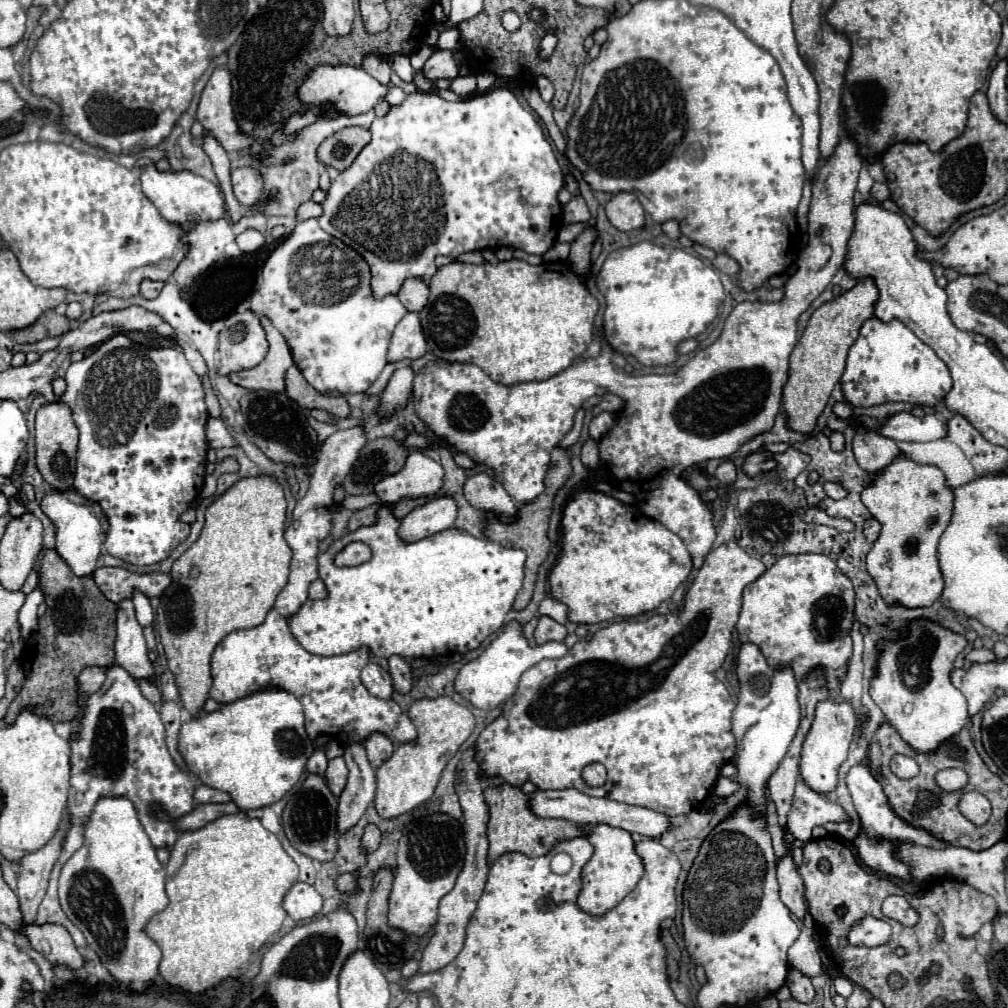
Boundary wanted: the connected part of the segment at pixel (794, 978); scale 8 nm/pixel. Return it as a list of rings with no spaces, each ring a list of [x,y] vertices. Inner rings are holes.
[[[796,968],[790,970],[786,986],[790,988],[794,1000],[798,1000],[798,1002],[812,1002],[814,1000],[814,986],[812,986],[810,978],[804,976],[800,970],[796,970]]]

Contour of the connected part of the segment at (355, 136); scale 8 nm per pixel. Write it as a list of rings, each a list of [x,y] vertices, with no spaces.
[[[342,128],[320,144],[316,156],[326,166],[346,170],[358,156],[358,152],[368,144],[368,140],[370,132],[366,128]]]

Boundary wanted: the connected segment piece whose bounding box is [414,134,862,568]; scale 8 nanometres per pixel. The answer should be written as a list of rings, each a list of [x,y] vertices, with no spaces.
[[[844,134],[834,154],[824,160],[816,170],[808,212],[808,246],[796,258],[798,270],[794,276],[788,278],[784,286],[784,300],[776,304],[740,302],[726,318],[720,338],[708,348],[700,350],[684,368],[680,368],[680,372],[670,376],[628,376],[614,370],[610,362],[612,350],[608,344],[604,344],[598,358],[576,358],[558,376],[542,382],[526,382],[514,386],[502,386],[500,382],[490,380],[488,374],[484,374],[476,364],[436,360],[424,366],[424,370],[418,372],[414,380],[414,408],[418,418],[426,422],[438,438],[444,438],[450,446],[454,446],[456,452],[466,454],[476,464],[492,468],[494,478],[506,488],[514,502],[518,506],[524,506],[544,492],[544,478],[550,468],[550,452],[570,432],[576,410],[588,398],[600,396],[604,392],[620,396],[626,402],[626,408],[616,416],[614,428],[600,440],[600,458],[608,464],[618,484],[636,496],[638,506],[646,516],[662,522],[668,530],[672,530],[684,540],[688,552],[692,554],[694,568],[700,568],[716,538],[712,508],[706,506],[702,502],[702,496],[688,482],[682,480],[682,472],[692,464],[700,464],[702,460],[726,458],[752,436],[772,428],[774,418],[780,410],[782,388],[788,380],[788,358],[798,340],[796,320],[812,304],[812,300],[822,294],[822,290],[830,284],[832,276],[844,266],[848,254],[848,238],[854,232],[852,196],[856,190],[860,168],[862,160],[856,152],[856,144],[850,136]]]

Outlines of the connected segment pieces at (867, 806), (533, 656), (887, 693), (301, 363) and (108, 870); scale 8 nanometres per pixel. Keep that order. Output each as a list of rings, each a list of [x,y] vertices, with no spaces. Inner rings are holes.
[[[866,762],[854,766],[848,772],[846,784],[848,784],[848,790],[852,794],[856,812],[860,816],[860,832],[852,840],[852,846],[856,848],[858,858],[866,866],[870,866],[872,870],[878,870],[878,872],[882,872],[886,876],[894,876],[894,878],[902,878],[902,880],[912,880],[910,866],[896,858],[896,852],[898,852],[902,842],[920,844],[920,846],[928,846],[928,848],[946,848],[946,846],[950,846],[948,842],[932,836],[928,830],[916,828],[916,826],[908,824],[906,820],[900,820],[900,816],[896,816],[896,812],[892,812],[892,808],[888,806],[888,798],[886,798],[886,794],[882,790],[882,784],[878,782],[876,774],[872,772],[872,768]]]
[[[512,620],[500,630],[500,634],[486,646],[486,650],[476,660],[470,660],[460,668],[454,680],[454,690],[462,694],[472,706],[482,710],[494,710],[496,706],[504,704],[516,694],[518,680],[524,674],[524,670],[528,670],[544,658],[562,658],[566,652],[568,646],[564,642],[544,642],[532,646],[524,636],[524,626]]]
[[[914,620],[910,624],[910,636],[904,640],[880,642],[878,676],[870,684],[870,696],[900,738],[916,752],[936,752],[944,740],[966,726],[966,698],[950,682],[954,658],[964,646],[964,636],[930,620]]]
[[[308,218],[308,220],[302,220],[296,224],[296,228],[288,234],[288,238],[270,254],[270,258],[266,260],[264,268],[262,268],[262,276],[256,284],[256,290],[252,294],[252,312],[258,314],[258,316],[266,316],[272,320],[272,324],[280,330],[280,334],[286,338],[290,350],[292,350],[292,356],[294,356],[294,362],[296,366],[300,368],[302,376],[306,378],[306,382],[318,390],[318,392],[340,392],[340,394],[356,394],[356,392],[366,392],[368,386],[380,376],[380,372],[384,370],[386,366],[386,354],[388,354],[388,344],[390,344],[390,338],[392,338],[392,332],[396,328],[396,324],[404,318],[404,314],[408,312],[402,302],[398,300],[398,296],[384,296],[384,300],[376,300],[372,296],[372,290],[370,290],[370,274],[368,274],[368,264],[366,260],[352,248],[348,248],[342,240],[336,240],[334,236],[330,236],[328,232],[324,232],[320,226],[318,226],[318,220],[316,218]]]
[[[102,798],[94,806],[90,820],[86,824],[82,848],[64,864],[58,882],[58,896],[64,914],[76,924],[88,940],[88,946],[98,954],[100,962],[114,976],[116,982],[124,984],[130,992],[144,994],[158,974],[162,960],[160,948],[144,932],[148,920],[168,906],[168,896],[164,890],[166,872],[156,858],[156,850],[144,832],[136,810],[126,798]]]

